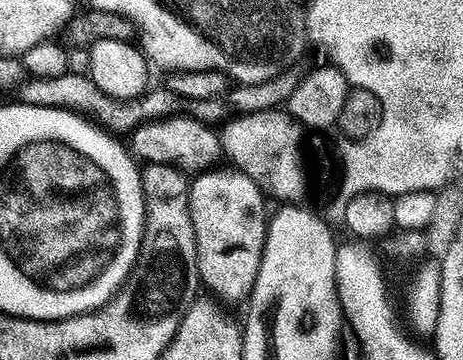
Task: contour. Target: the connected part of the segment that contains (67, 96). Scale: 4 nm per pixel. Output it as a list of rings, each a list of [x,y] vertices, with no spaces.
[[[70,72],[61,76],[49,76],[48,78],[28,77],[17,88],[18,94],[18,101],[22,105],[74,110],[76,114],[90,118],[91,121],[99,123],[104,130],[110,130],[116,136],[130,135],[140,123],[148,120],[178,115],[184,109],[182,106],[185,106],[184,99],[166,88],[160,88],[160,90],[148,89],[147,93],[138,100],[114,98],[103,92],[88,75],[72,74]]]

